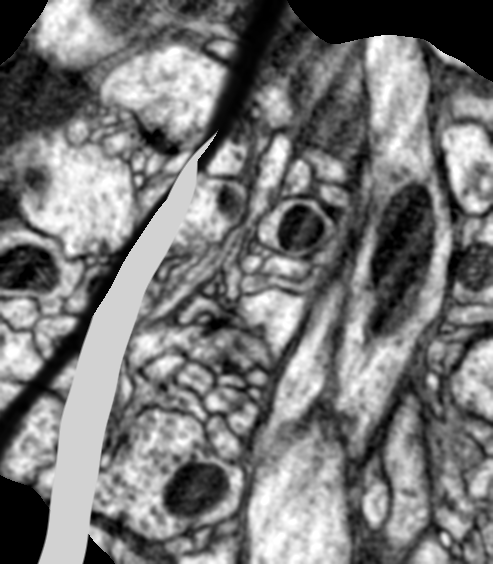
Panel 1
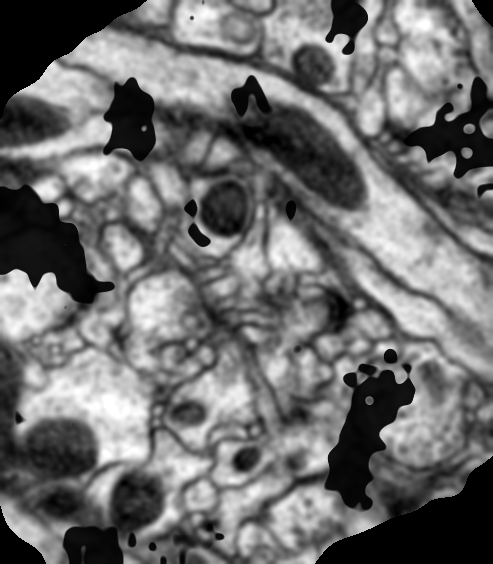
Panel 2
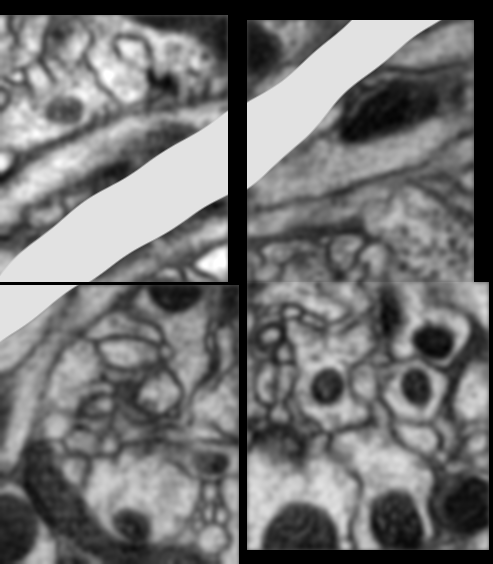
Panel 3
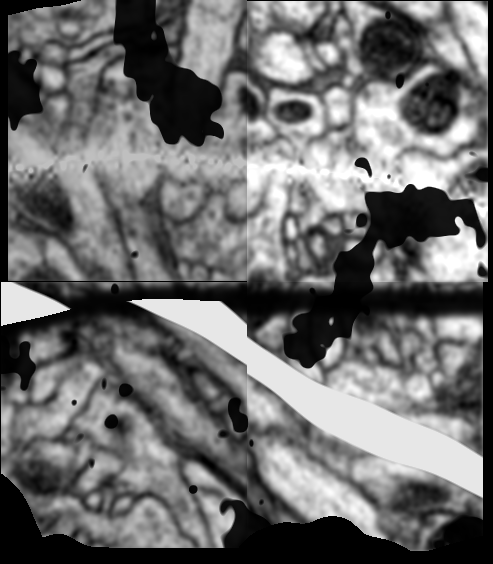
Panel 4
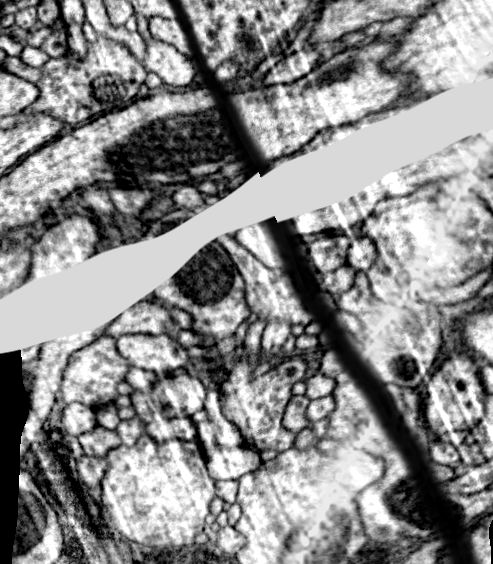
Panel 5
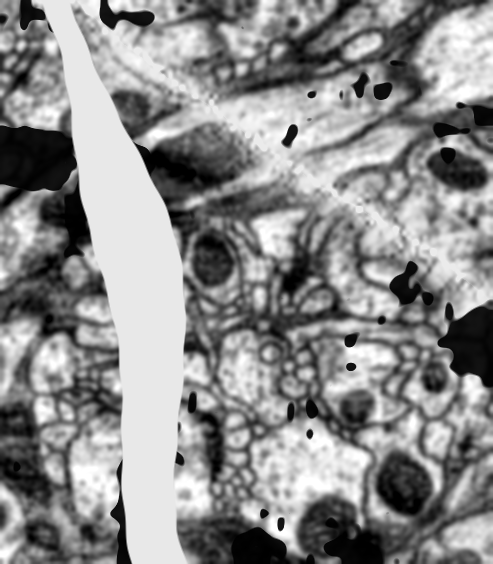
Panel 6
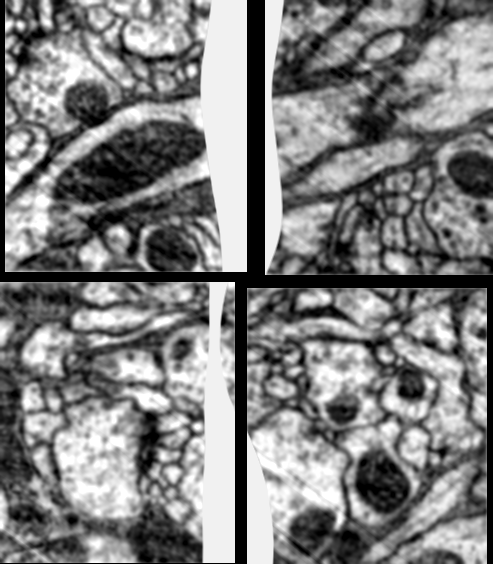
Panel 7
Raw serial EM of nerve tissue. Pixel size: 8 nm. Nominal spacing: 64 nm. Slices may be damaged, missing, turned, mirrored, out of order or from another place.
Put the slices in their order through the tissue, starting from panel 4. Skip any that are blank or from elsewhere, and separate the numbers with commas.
4, 3, 5, 2, 6, 7, 1

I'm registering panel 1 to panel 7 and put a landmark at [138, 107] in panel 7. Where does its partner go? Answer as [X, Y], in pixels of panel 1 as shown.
[436, 306]

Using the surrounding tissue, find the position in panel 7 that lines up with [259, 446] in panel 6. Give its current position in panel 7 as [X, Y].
[195, 445]

